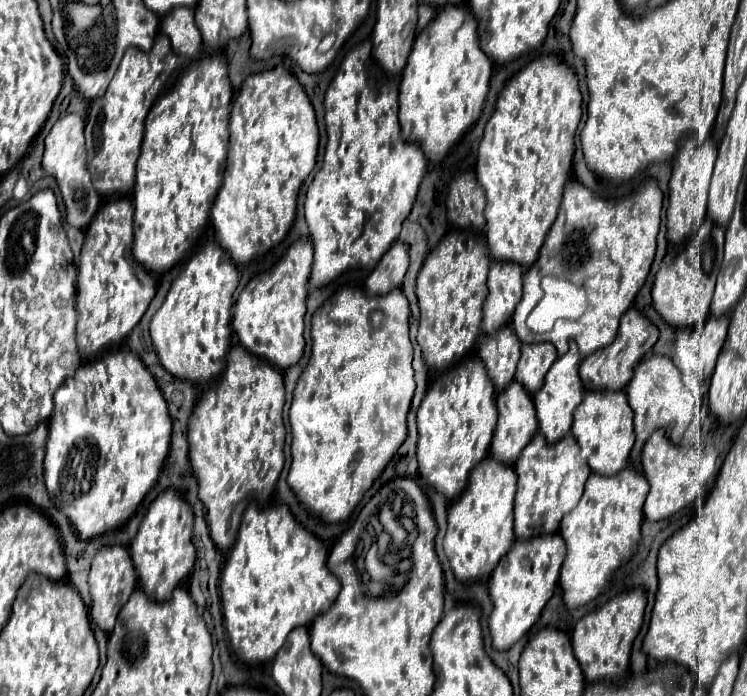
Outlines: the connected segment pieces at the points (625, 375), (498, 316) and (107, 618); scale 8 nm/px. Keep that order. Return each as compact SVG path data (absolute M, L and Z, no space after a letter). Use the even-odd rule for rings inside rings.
M628 308L624 316L620 318L620 328L618 328L614 342L586 356L584 362L580 364L580 378L582 378L584 390L602 390L602 388L622 390L626 388L628 380L632 378L634 366L652 350L656 340L658 340L658 328L646 316L642 316L636 308Z
M494 262L488 274L488 296L484 302L482 330L486 334L508 324L522 296L522 268L518 264Z
M108 546L100 548L92 558L90 568L90 594L92 594L92 608L90 616L96 626L110 632L114 628L114 620L124 606L124 602L130 598L134 588L138 586L136 572L132 568L132 558L128 556L128 550L124 546Z

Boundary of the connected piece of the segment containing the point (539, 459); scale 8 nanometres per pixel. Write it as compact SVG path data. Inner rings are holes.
M536 434L532 438L532 444L524 448L520 460L516 460L514 464L514 472L518 476L518 492L514 504L514 514L516 514L514 532L516 538L520 540L556 532L562 516L580 502L584 484L592 474L588 464L580 460L580 446L572 436L550 446L540 434Z

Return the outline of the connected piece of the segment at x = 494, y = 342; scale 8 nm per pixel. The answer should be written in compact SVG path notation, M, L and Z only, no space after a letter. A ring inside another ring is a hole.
M504 328L504 332L496 332L496 336L482 336L480 358L484 360L496 390L502 392L514 378L520 360L520 340L516 340L512 328Z

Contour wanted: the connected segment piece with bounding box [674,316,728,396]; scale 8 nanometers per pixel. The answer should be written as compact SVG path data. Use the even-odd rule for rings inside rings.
M710 316L704 326L682 330L676 340L676 366L690 390L700 396L700 382L714 372L728 330L728 316Z

